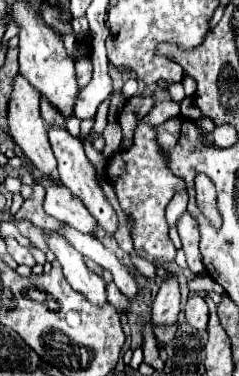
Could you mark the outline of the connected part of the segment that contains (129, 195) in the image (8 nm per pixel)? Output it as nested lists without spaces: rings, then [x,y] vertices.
[[[140,124],[136,128],[134,144],[128,152],[116,152],[108,160],[108,178],[110,184],[114,186],[122,210],[128,212],[136,222],[132,228],[134,248],[138,252],[144,252],[148,260],[158,260],[158,262],[174,260],[176,248],[168,238],[168,224],[164,220],[164,210],[170,198],[174,196],[176,188],[184,188],[184,184],[182,180],[178,180],[178,176],[170,172],[164,150],[160,148],[156,132],[150,124]]]

